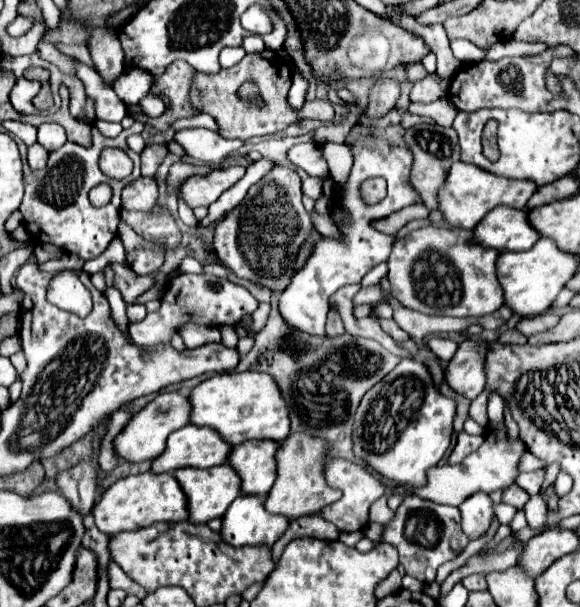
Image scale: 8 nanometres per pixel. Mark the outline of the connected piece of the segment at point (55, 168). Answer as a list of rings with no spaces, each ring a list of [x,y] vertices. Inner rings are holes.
[[[134,122],[134,126],[128,130],[122,130],[122,134],[118,138],[106,138],[106,136],[100,136],[96,132],[96,128],[92,126],[92,142],[94,142],[92,148],[84,148],[80,144],[66,142],[62,148],[58,148],[50,154],[48,166],[44,170],[38,170],[38,172],[30,170],[30,166],[26,164],[26,144],[18,142],[22,162],[24,162],[24,186],[26,186],[20,212],[24,214],[24,224],[26,224],[30,236],[36,244],[50,242],[50,244],[56,244],[62,250],[76,254],[84,260],[92,260],[108,248],[108,244],[118,234],[120,192],[128,182],[140,178],[140,154],[126,148],[126,138],[132,134],[140,134],[142,128],[144,128],[144,124]],[[104,146],[118,146],[118,148],[124,148],[128,152],[128,156],[134,160],[134,170],[128,178],[116,180],[116,178],[110,178],[104,172],[100,172],[98,156],[100,156],[100,150]],[[100,182],[108,182],[114,188],[112,202],[104,208],[96,208],[88,200],[90,188],[100,184]]]

